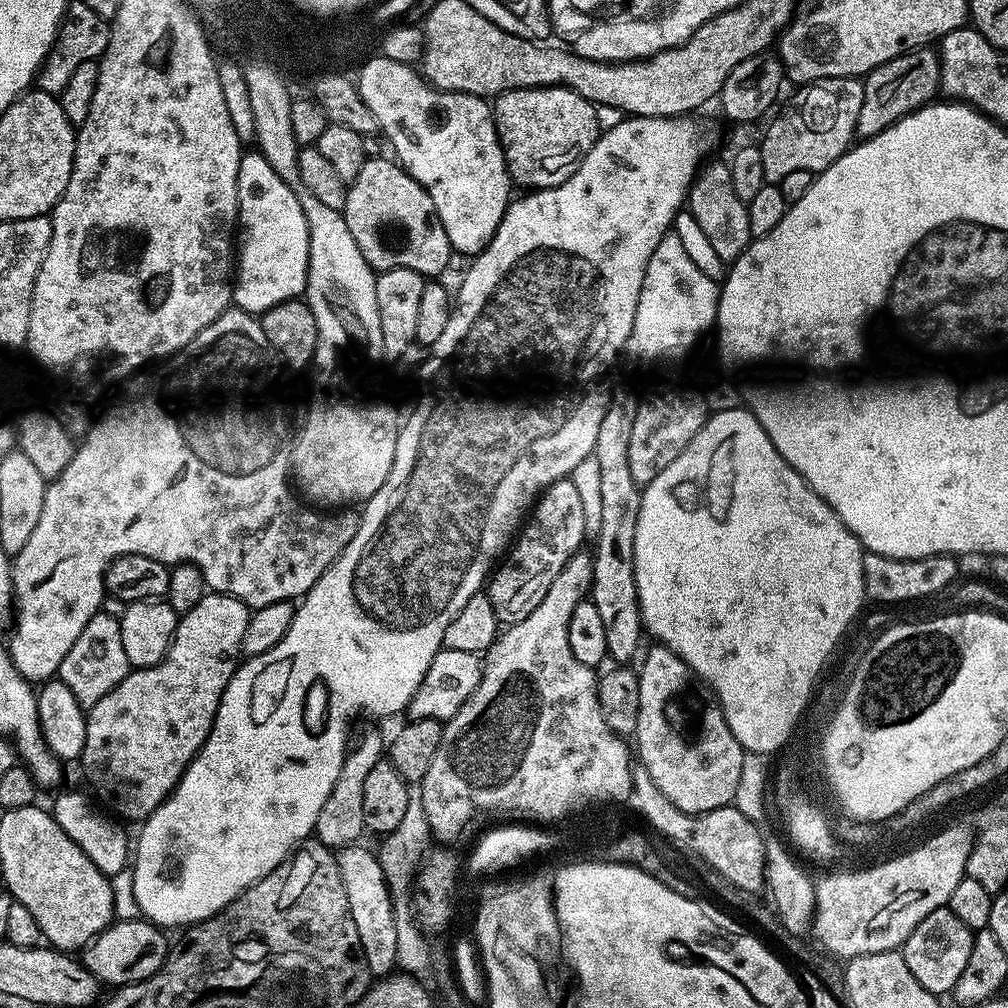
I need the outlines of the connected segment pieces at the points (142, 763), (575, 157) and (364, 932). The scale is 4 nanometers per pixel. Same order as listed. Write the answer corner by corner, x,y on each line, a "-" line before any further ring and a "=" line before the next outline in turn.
205,594
201,600
191,608
191,610
183,613
179,617
176,625
176,633
172,636
172,643
168,646
168,653
164,655
164,659
156,665
155,668
137,668
129,671
126,679
114,690
110,690
110,694
106,694
98,703
89,707
86,712
87,720
85,722
85,746
81,750
78,764
84,767
84,776
92,783
92,788
117,812
120,816
125,816
128,820
136,820
135,822
143,822
156,807
164,800
168,799
172,794
172,789
179,784
183,778
185,770
192,763
201,746
206,742
206,738
210,734
210,730
214,726
214,720
218,714
218,708
222,702
222,696
226,690
226,686
230,682
230,678
242,660
242,649
244,647
244,635
248,629
248,621
250,619
250,609
238,598
226,596
223,594
=
521,86
509,90
495,97
494,119
511,179
525,184
528,190
555,188
563,180
570,180
576,166
598,139
593,103
567,86
=
361,846
341,847
335,853
338,874
346,890
346,902
358,930
360,945
364,951
364,961
368,963
369,973
376,978
384,978
397,967
397,935
395,933
395,914
392,896
388,892
386,878
375,851
367,852

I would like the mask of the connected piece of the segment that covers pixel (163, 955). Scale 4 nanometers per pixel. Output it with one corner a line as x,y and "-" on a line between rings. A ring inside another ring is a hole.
137,918
130,921
117,919
108,925
91,944
87,945
82,952
82,963
101,985
108,986
125,986
125,985
143,985
144,980
148,980
160,967
164,964
164,959
169,959
170,948
168,952
168,944
164,941
165,933
161,931
157,925
143,919

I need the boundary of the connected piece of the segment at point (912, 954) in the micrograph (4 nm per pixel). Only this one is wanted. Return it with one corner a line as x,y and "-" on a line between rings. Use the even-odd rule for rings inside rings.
941,910
926,917
902,945
910,974
937,998
943,997
943,992
951,993
958,978
962,978
962,970
966,970
966,962
970,962
973,935
973,929
966,927
951,910

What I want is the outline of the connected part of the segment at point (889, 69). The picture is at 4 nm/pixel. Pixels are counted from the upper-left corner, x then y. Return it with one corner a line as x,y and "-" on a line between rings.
931,47
915,48
912,52
903,52
898,58
878,66
863,77
864,93
862,110
858,110
858,122
855,135
871,138
886,130
896,120
917,111
941,91
941,57

